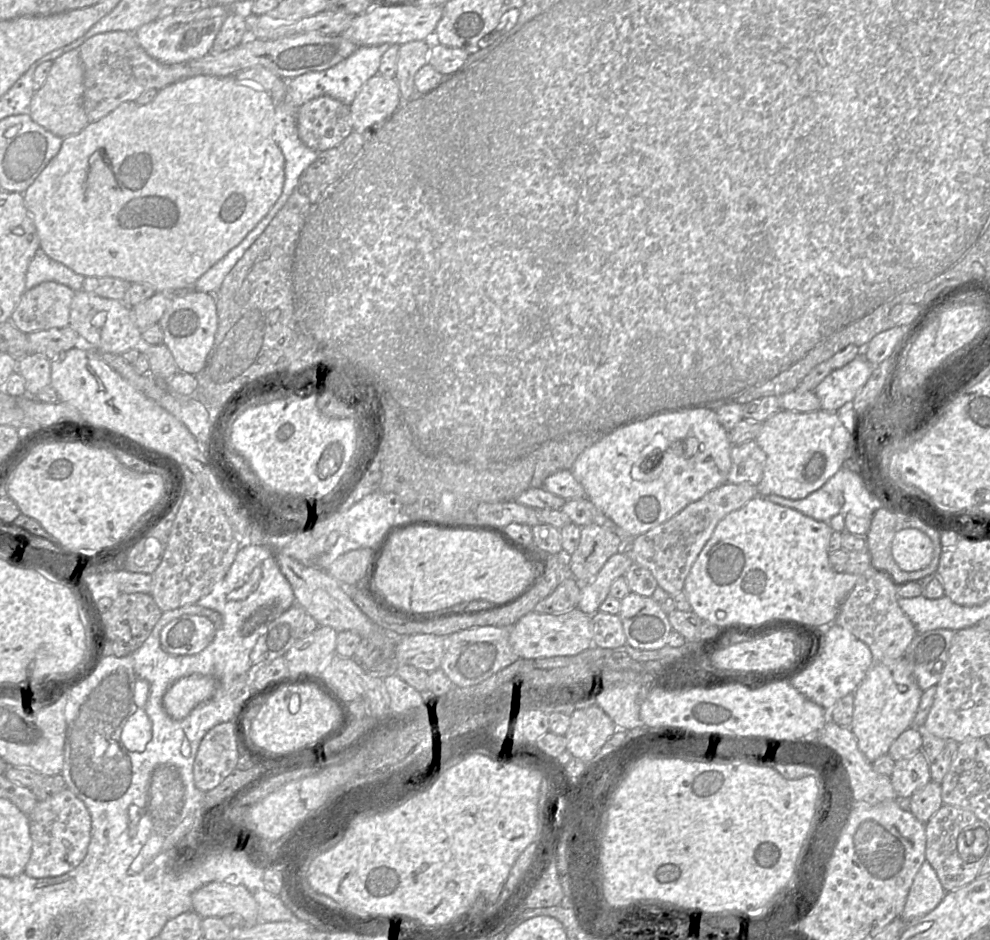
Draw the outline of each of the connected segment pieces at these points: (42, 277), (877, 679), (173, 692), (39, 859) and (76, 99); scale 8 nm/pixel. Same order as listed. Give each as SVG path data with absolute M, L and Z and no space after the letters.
M40 247L28 267L26 289L31 289L43 282L57 282L77 292L82 290L84 279L83 275L51 259Z
M908 660L874 661L865 678L854 691L854 710L850 729L860 751L871 764L888 754L890 745L912 726L923 691L917 684Z
M200 674L180 678L174 682L163 697L163 707L174 720L182 720L201 702L216 692L217 681Z
M67 787L56 795L39 801L28 819L32 848L25 874L32 878L62 876L83 861L90 843L91 816L85 804Z
M79 49L68 51L53 61L43 87L34 93L29 109L32 119L56 136L66 138L83 130L89 119L83 107L84 76Z

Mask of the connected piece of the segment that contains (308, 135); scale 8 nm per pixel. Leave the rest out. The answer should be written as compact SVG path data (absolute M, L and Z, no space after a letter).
M330 97L304 103L297 113L300 140L315 152L332 149L352 132L350 108Z

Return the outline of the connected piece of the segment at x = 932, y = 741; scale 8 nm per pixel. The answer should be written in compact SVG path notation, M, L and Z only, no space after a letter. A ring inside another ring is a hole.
M922 730L922 752L928 759L931 780L941 784L956 755L959 743Z

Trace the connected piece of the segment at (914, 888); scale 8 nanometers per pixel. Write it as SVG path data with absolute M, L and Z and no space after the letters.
M924 861L914 877L899 917L905 922L931 912L941 902L946 891L928 861Z

